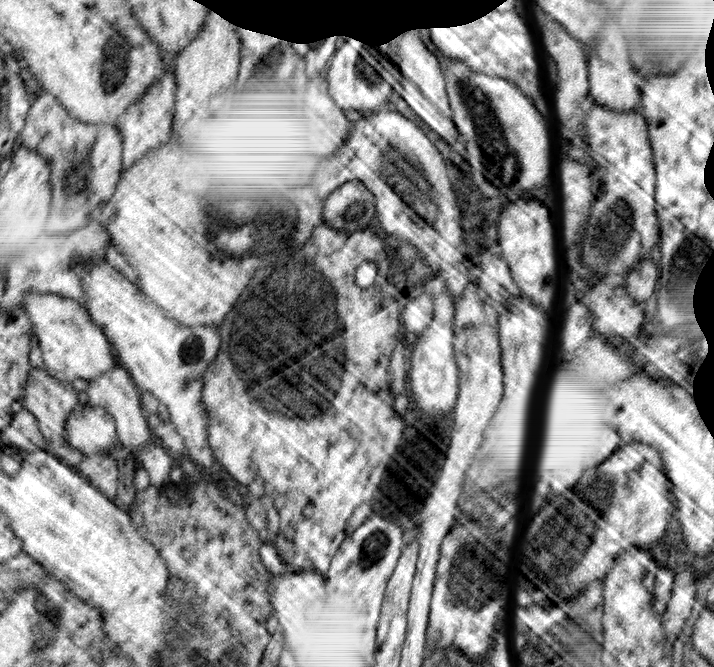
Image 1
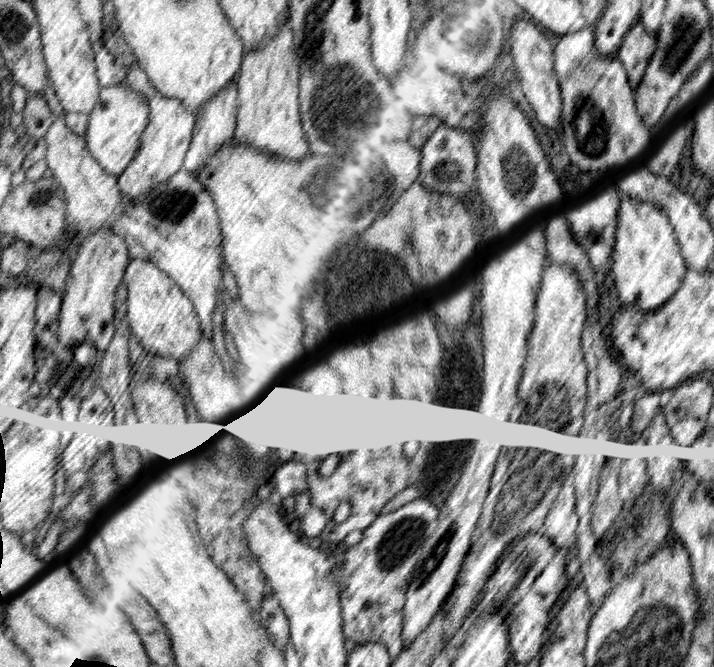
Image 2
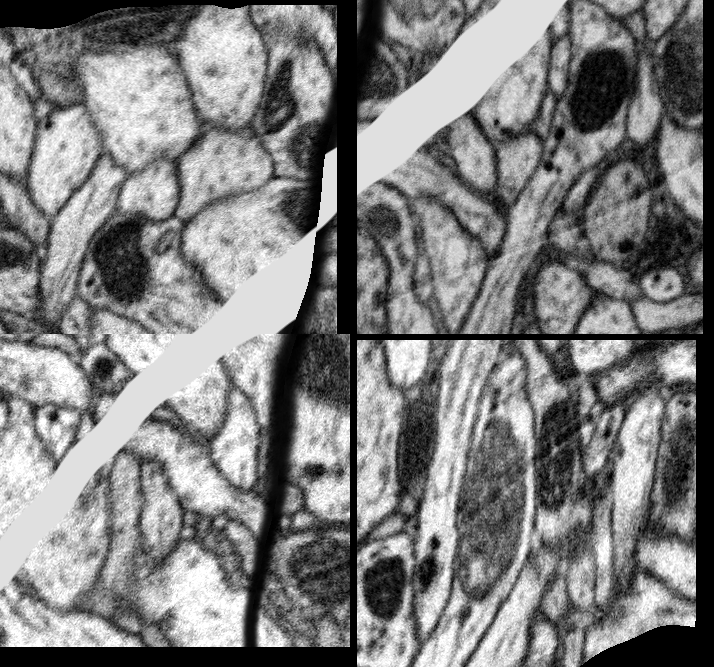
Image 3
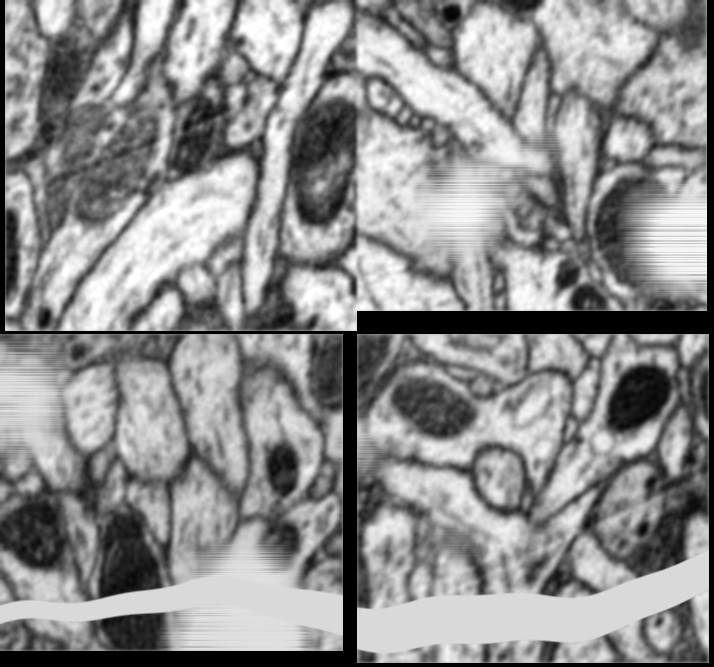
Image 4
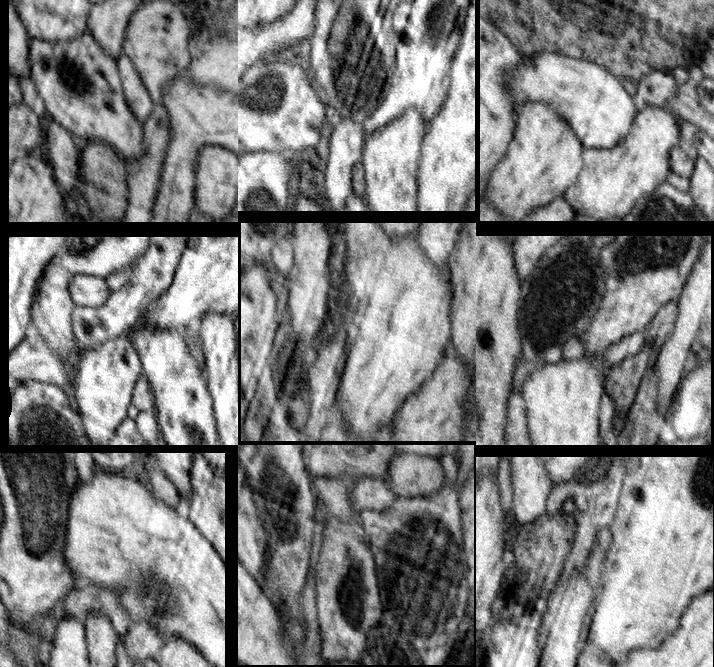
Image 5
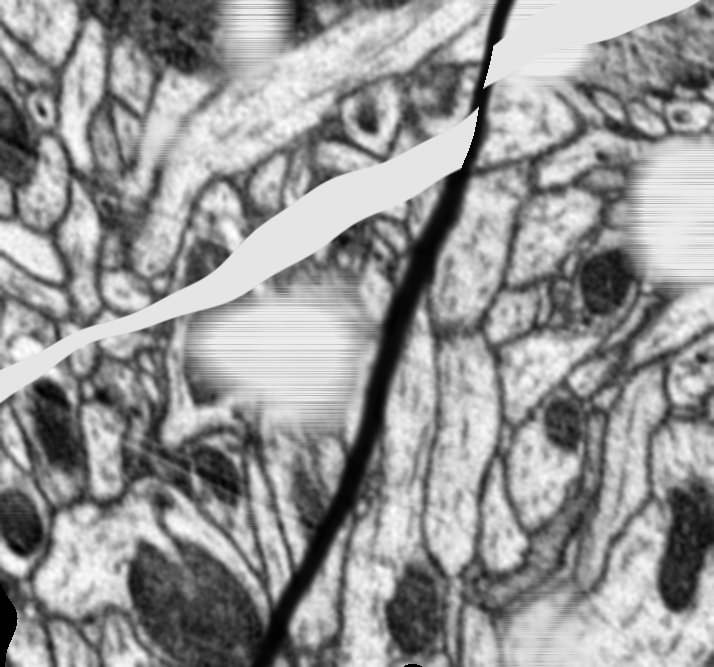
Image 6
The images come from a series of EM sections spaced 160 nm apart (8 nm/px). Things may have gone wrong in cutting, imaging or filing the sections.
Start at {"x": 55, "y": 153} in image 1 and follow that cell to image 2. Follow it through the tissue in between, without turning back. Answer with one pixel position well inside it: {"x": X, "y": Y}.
{"x": 170, "y": 132}

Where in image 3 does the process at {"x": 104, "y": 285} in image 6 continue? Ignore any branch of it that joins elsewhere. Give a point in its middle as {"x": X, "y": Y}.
{"x": 660, "y": 286}

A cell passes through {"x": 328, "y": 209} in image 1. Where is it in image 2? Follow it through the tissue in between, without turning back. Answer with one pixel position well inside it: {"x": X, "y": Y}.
{"x": 449, "y": 162}

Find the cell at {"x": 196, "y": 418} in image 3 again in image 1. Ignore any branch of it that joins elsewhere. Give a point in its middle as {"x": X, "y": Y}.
{"x": 73, "y": 348}

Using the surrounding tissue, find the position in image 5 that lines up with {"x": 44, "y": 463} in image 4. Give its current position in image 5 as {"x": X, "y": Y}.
{"x": 667, "y": 165}

